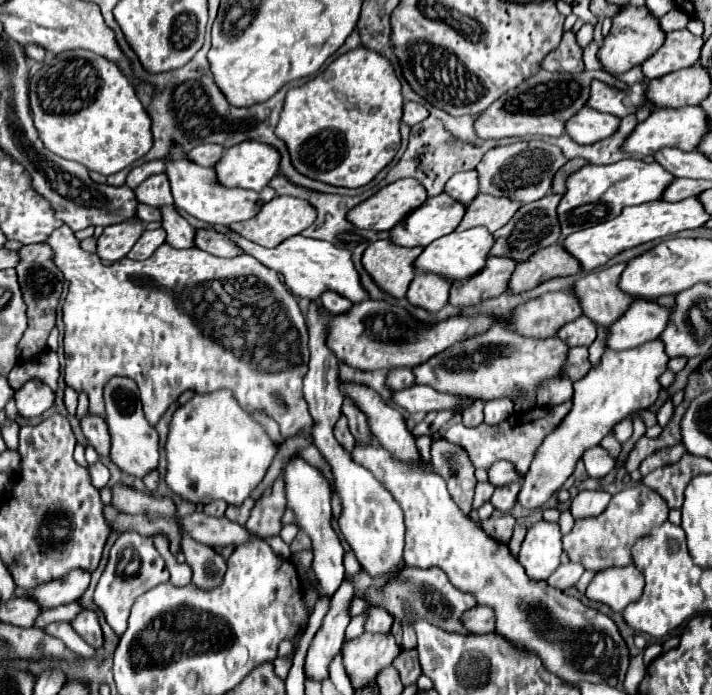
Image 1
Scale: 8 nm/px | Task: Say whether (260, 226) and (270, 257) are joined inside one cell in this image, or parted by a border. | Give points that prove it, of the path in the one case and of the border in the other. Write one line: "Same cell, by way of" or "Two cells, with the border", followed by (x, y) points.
Two cells, with the border (233, 231), (237, 235), (251, 240), (251, 243), (259, 244), (264, 248), (278, 247), (278, 244), (292, 236)

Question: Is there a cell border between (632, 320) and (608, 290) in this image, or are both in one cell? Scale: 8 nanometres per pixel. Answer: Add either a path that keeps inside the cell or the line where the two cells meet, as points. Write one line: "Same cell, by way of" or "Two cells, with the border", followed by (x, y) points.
Two cells, with the border (609, 327), (615, 324), (615, 321), (618, 321), (619, 317), (622, 317), (623, 313), (627, 312), (627, 309), (630, 309), (636, 298)

